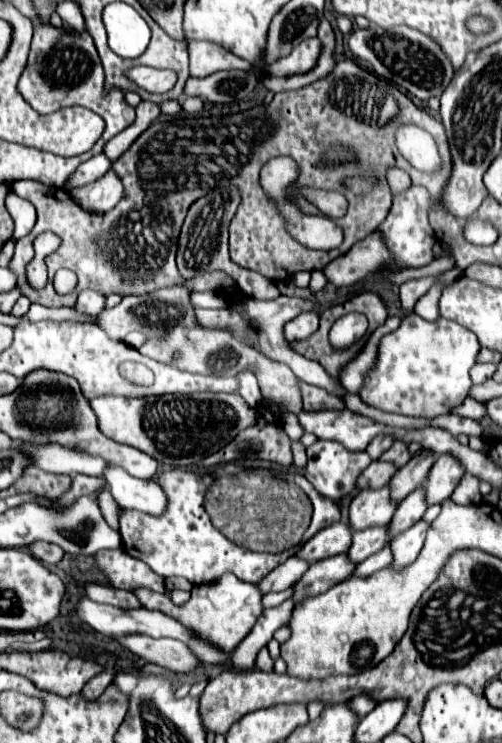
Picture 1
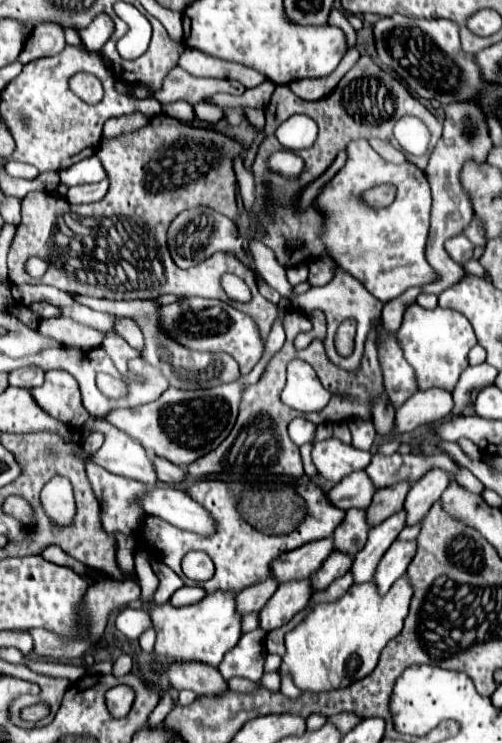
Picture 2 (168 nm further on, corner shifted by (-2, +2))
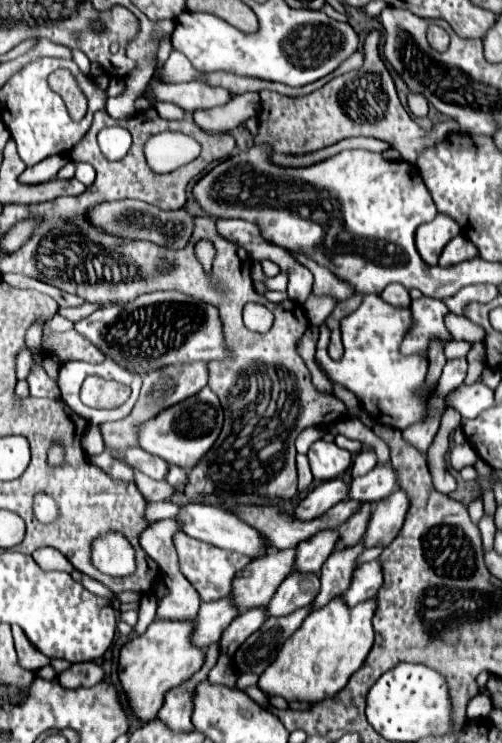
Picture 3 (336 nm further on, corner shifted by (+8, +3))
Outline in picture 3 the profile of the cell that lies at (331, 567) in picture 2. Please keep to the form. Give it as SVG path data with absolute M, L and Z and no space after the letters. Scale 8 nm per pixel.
M291 572L265 606L265 614L267 618L287 616L297 608L309 606L317 596L317 592L319 592L319 576L301 576L299 572Z

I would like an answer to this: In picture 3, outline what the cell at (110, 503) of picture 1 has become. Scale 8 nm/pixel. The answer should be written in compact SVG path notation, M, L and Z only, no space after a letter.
M155 620L145 634L129 640L119 652L119 682L127 696L129 712L139 722L151 722L157 718L163 706L165 694L171 688L181 686L203 666L203 652L191 644L193 622L165 622Z

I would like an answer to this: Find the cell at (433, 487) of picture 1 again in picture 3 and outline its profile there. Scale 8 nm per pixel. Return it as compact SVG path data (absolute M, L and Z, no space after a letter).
M395 490L385 500L379 500L369 516L367 530L361 538L365 548L371 546L387 546L401 530L401 524L405 520L405 512L409 508L409 500L405 492Z

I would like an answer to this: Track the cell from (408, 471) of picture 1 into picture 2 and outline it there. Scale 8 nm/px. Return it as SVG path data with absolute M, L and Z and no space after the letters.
M399 481L393 487L377 489L377 493L367 509L367 513L371 513L371 517L369 517L371 525L379 525L387 517L391 517L399 509L403 509L403 503L405 503L409 489L411 489L411 483L407 483L407 481Z

